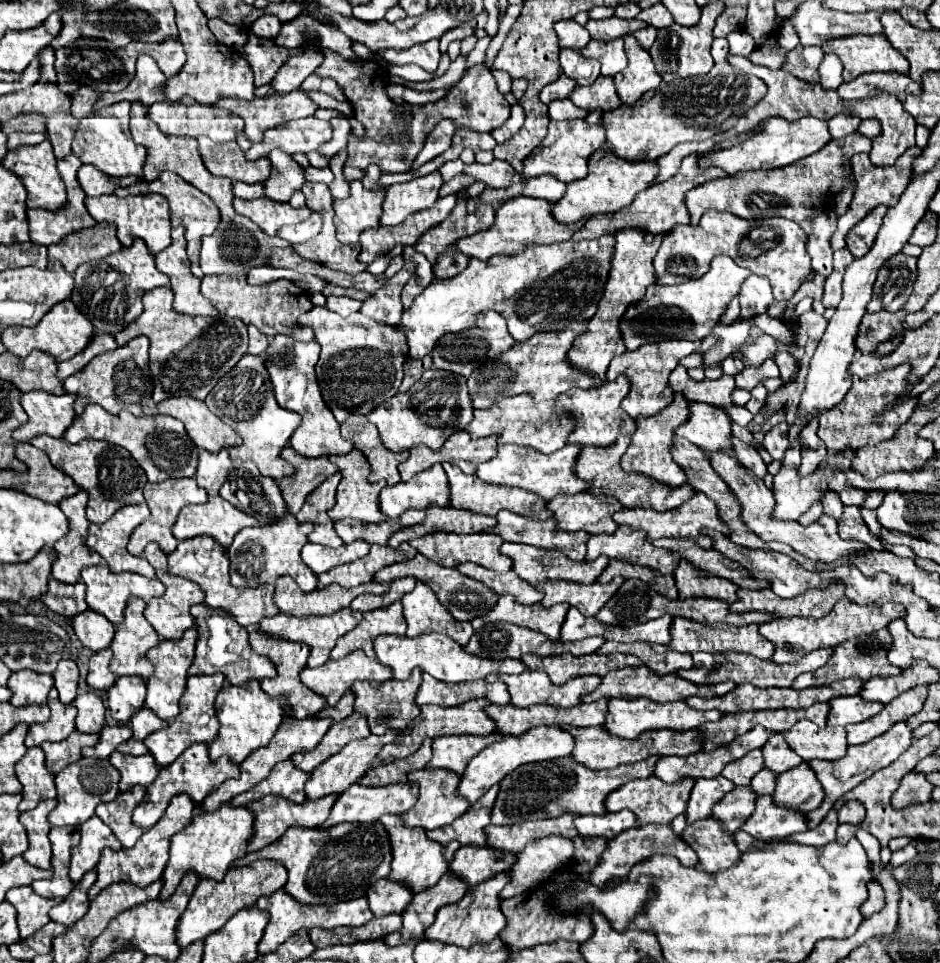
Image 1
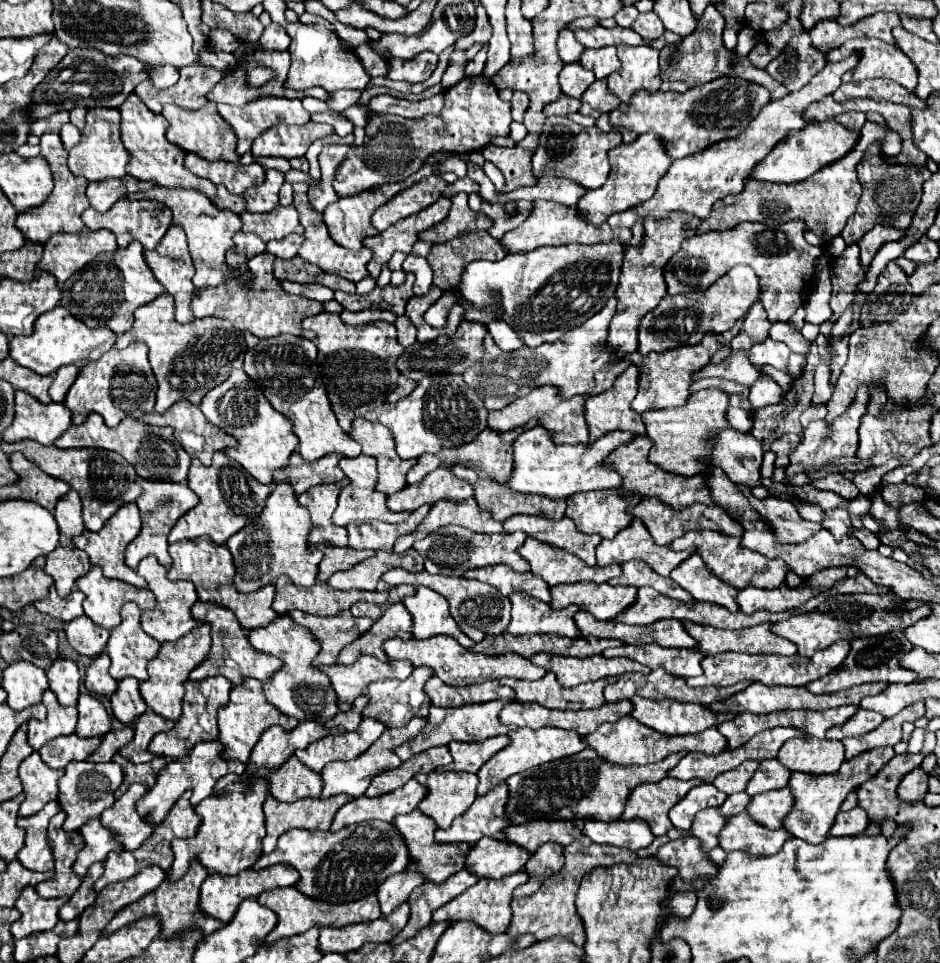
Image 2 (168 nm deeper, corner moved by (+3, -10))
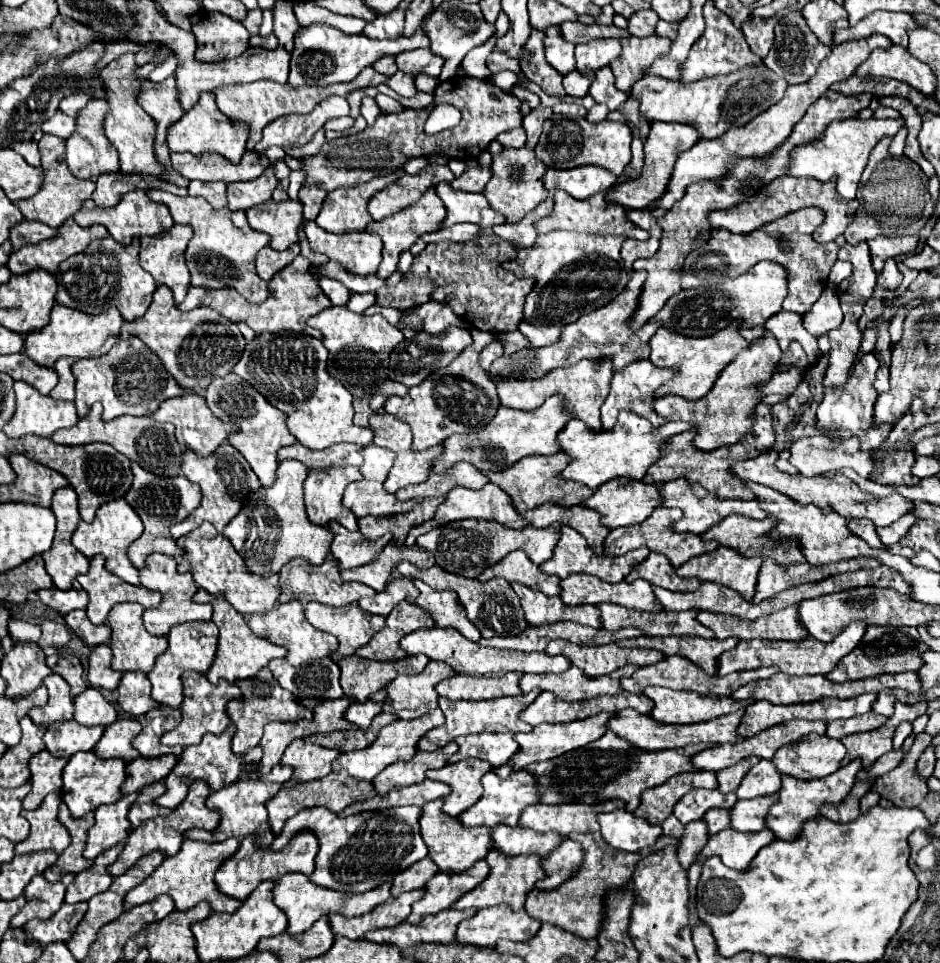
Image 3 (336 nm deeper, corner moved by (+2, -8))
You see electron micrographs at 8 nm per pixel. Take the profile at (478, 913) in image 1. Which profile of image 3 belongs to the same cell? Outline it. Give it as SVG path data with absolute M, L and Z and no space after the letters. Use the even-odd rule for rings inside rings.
M490 852L486 856L486 862L490 866L488 878L464 894L460 900L454 902L454 908L488 908L488 906L510 906L512 910L520 910L524 906L526 894L534 888L534 884L544 878L544 870L540 870L540 860L542 856L504 856Z

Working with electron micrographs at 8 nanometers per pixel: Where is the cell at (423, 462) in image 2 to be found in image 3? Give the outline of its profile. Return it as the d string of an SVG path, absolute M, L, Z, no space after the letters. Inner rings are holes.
M560 396L548 398L534 412L502 408L502 412L498 412L494 416L494 420L488 422L486 428L472 432L472 434L454 434L447 438L443 443L442 454L432 460L432 472L444 472L446 468L465 460L474 464L476 468L504 470L506 466L516 464L524 456L556 454L556 434L558 434L558 430L562 430L562 426L568 420L572 420L572 416L568 412L564 412Z

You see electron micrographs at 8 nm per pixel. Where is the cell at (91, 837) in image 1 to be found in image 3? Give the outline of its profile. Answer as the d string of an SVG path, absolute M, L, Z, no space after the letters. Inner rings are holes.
M128 794L128 796L122 796L120 802L104 804L104 806L96 808L96 812L94 812L96 824L88 832L88 842L86 842L86 850L84 850L86 860L94 860L104 850L108 850L128 838L130 822L128 822L126 814L128 814L128 806L134 800L136 800L136 794Z

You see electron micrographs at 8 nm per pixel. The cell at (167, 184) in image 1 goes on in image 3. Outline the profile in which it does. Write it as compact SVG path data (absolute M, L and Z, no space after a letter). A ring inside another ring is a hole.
M148 190L148 198L162 202L168 206L174 222L190 224L194 228L194 236L186 250L186 266L192 276L192 286L202 288L236 288L248 302L260 304L268 298L268 284L256 274L256 254L264 248L270 238L264 232L256 232L248 226L242 210L232 212L230 208L212 208L204 198L192 196L174 196L164 190Z

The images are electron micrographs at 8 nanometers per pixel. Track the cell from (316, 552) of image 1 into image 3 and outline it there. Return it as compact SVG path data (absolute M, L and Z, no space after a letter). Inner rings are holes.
M332 522L328 528L334 534L332 556L338 560L340 570L358 568L372 562L388 542L388 538L380 538L376 542L364 542L364 538L360 538L360 532L348 532L338 522Z

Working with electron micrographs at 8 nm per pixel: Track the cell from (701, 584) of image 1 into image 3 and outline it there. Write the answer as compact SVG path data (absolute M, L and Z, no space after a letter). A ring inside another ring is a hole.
M718 546L712 552L690 558L680 568L676 568L676 574L680 578L694 576L700 582L714 582L732 588L746 602L750 602L762 562L764 558L740 558L740 554L732 554L732 550Z

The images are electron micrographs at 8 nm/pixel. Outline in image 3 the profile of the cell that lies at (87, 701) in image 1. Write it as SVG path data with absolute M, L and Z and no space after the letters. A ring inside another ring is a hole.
M88 688L74 700L74 720L82 726L110 726L116 722L116 710L100 690Z

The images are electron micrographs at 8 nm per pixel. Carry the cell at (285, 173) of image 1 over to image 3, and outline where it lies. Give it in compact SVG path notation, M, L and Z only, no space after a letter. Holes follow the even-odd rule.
M268 166L264 174L252 182L232 182L228 184L228 208L248 210L252 206L264 204L272 198L276 186L278 186L278 178L272 166Z

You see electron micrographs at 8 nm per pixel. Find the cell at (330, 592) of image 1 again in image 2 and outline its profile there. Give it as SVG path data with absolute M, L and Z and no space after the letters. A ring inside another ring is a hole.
M279 576L275 582L273 610L287 614L291 610L303 610L315 616L335 616L341 610L349 610L355 602L365 600L373 604L387 602L387 592L363 592L363 590L335 590L327 582L315 582L311 588L299 588L287 576Z

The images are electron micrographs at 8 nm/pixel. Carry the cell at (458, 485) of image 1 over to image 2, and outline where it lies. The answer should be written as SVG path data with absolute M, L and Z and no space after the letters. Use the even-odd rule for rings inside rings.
M453 466L455 476L467 480L475 488L475 500L481 510L489 510L495 520L503 522L515 514L533 514L549 520L561 520L565 516L565 500L547 500L547 496L523 496L523 492L511 492L503 484L481 478L473 468Z

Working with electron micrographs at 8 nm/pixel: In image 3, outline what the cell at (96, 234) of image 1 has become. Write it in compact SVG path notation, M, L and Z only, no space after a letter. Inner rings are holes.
M68 220L64 222L64 226L58 228L58 234L54 238L32 246L24 246L24 250L10 254L8 268L12 274L18 276L34 268L44 268L50 274L56 274L64 258L84 252L90 242L102 238L108 238L108 230L104 226L96 224L92 228L80 228L74 220Z

